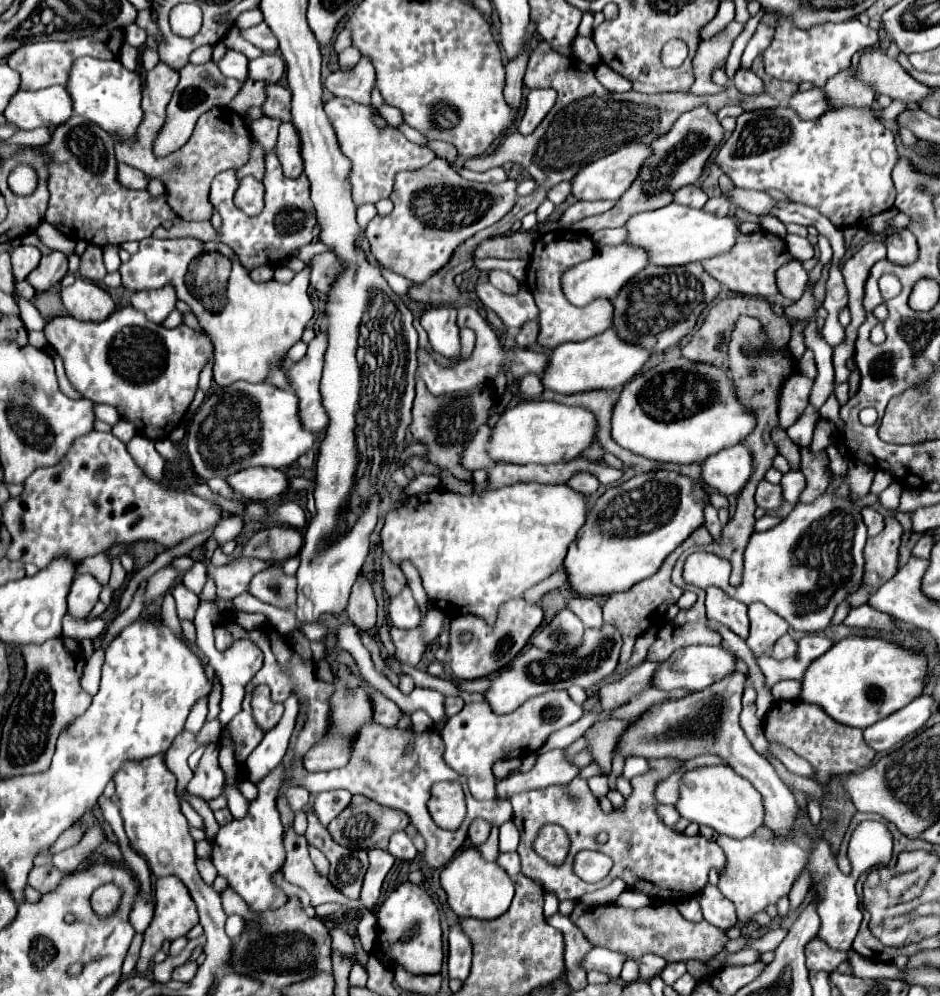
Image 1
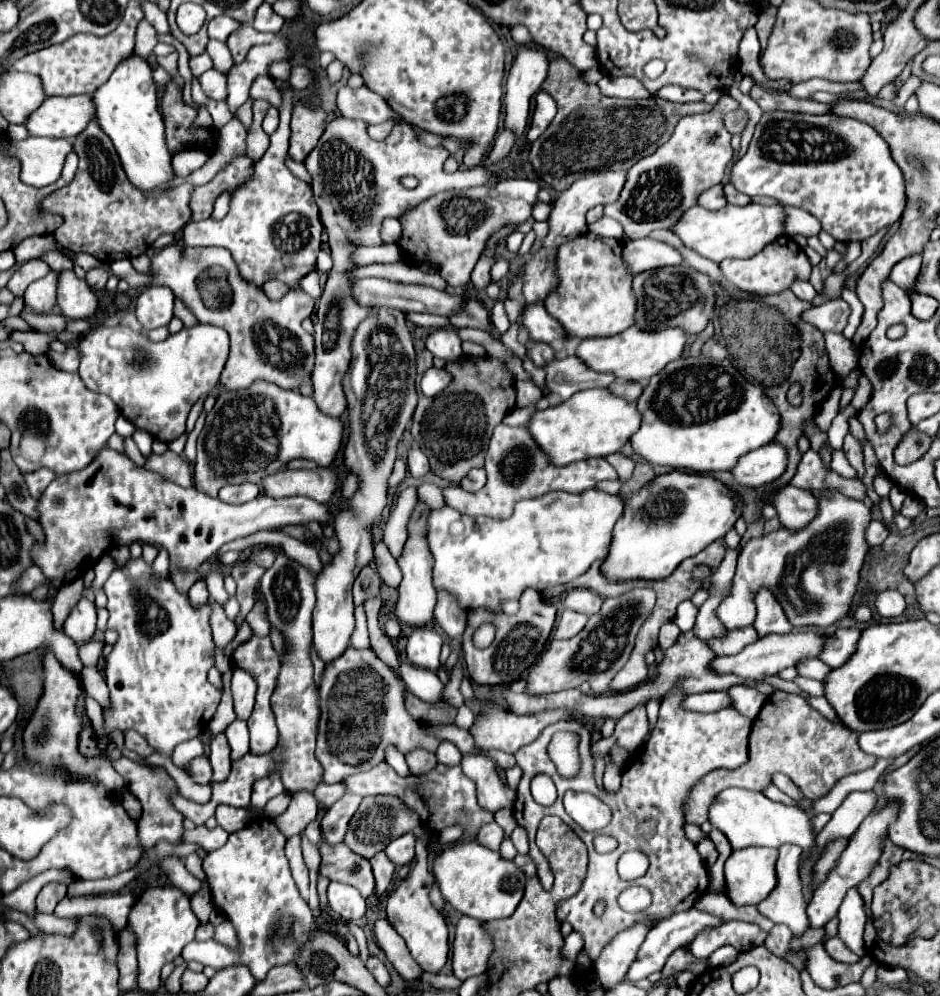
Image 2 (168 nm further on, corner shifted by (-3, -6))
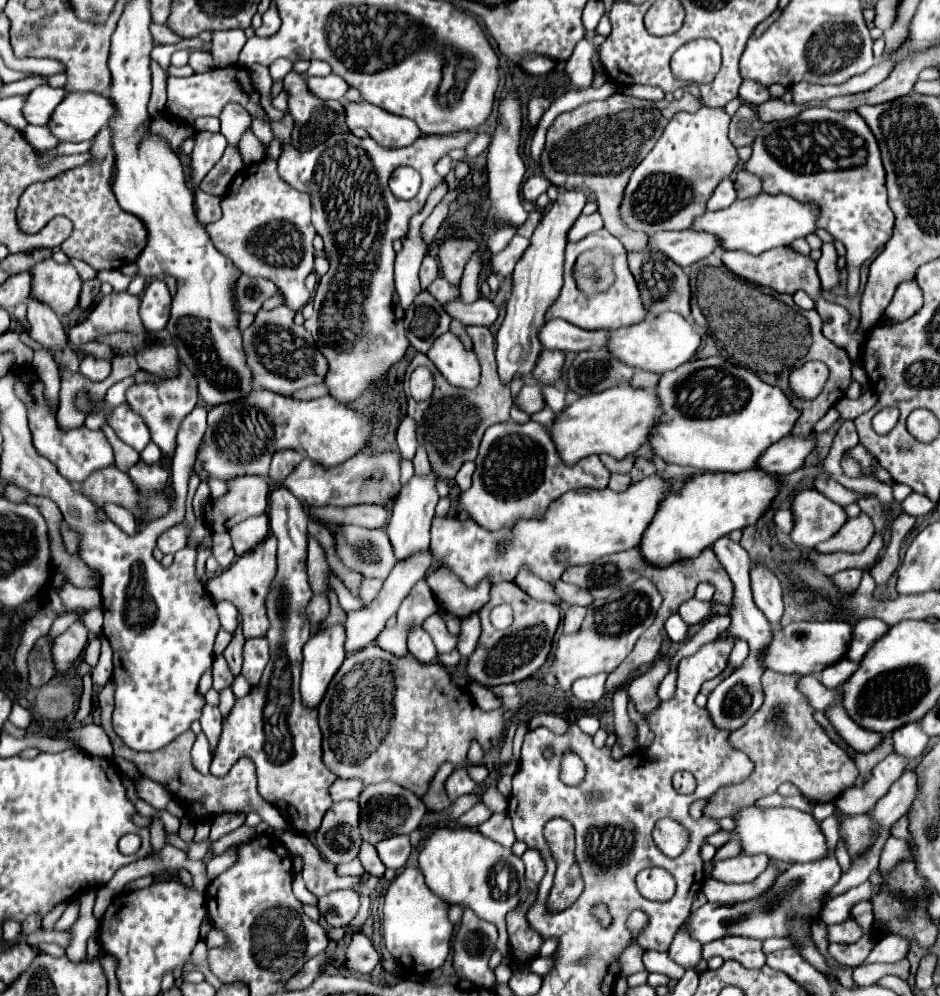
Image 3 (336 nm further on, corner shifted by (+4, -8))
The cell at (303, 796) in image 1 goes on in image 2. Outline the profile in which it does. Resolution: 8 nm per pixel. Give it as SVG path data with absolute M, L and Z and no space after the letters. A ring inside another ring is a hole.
M319 783L319 785L315 787L315 793L313 793L313 797L317 799L317 805L319 805L321 811L325 811L327 807L331 807L341 795L345 795L345 787L339 785L339 783L335 783L335 785Z

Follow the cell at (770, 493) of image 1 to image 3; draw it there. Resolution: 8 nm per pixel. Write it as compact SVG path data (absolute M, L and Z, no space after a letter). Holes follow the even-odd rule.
M806 489L794 497L792 513L794 513L794 529L792 529L790 537L802 549L814 549L818 543L836 535L836 531L840 531L840 527L848 521L846 513L840 505L836 505L834 501L830 501L828 497L824 497L822 493L814 491L814 489Z

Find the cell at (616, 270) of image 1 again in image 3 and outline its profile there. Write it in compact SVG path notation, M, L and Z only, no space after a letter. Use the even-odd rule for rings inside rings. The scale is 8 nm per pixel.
M660 231L650 237L652 249L666 253L680 267L688 267L720 249L720 241L706 231Z

